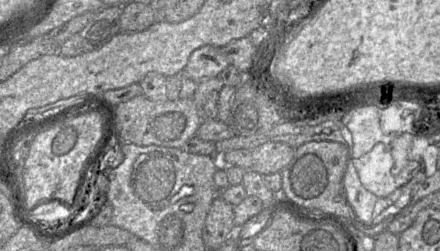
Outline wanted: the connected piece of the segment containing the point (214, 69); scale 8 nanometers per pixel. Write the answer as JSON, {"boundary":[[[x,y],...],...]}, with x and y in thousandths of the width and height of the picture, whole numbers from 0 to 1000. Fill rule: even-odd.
{"boundary":[[[466,179],[445,195],[432,219],[411,303],[457,323],[493,307],[518,263],[520,243],[502,191],[484,179]]]}

